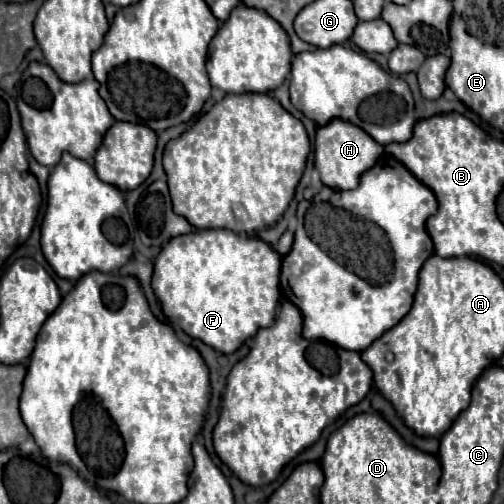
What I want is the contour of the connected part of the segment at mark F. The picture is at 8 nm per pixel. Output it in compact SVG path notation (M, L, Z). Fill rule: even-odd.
M195 230L163 246L155 260L151 288L169 322L175 322L187 336L205 342L213 350L231 354L257 330L273 324L279 304L279 270L281 256L263 240L231 230Z

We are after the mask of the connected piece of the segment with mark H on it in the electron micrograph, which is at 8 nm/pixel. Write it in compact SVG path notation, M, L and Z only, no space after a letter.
M331 120L327 126L321 126L315 136L315 168L321 174L321 182L333 190L357 188L361 172L373 168L381 154L381 144L377 144L367 132L345 120Z

